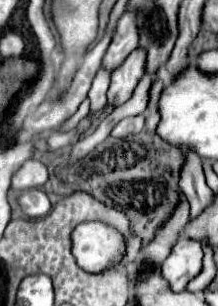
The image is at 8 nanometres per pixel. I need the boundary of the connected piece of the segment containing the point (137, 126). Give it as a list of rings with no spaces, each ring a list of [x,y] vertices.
[[[132,116],[132,118],[126,118],[126,120],[120,120],[114,130],[112,130],[112,136],[116,138],[126,138],[128,134],[136,134],[144,128],[144,116]]]

